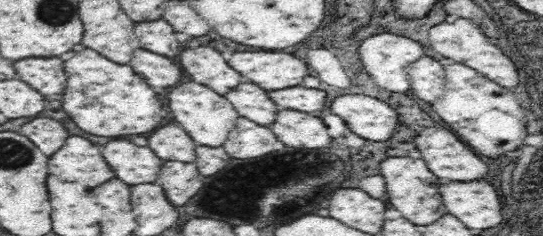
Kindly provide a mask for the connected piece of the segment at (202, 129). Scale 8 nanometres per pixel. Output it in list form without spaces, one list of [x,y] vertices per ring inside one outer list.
[[[186,82],[176,86],[168,96],[170,96],[168,100],[170,100],[170,110],[174,114],[174,120],[192,136],[192,140],[198,146],[214,146],[214,148],[224,146],[236,122],[240,120],[240,114],[232,106],[232,102],[226,96],[214,92],[210,86],[198,82]]]

